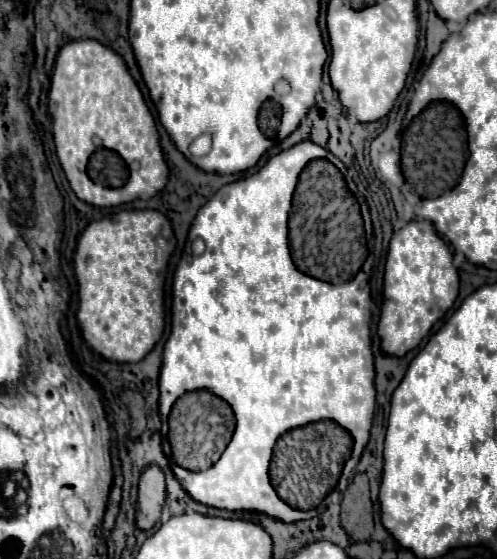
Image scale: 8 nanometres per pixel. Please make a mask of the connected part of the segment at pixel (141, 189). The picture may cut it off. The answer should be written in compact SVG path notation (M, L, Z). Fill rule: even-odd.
M74 40L60 48L48 90L48 110L52 114L52 136L58 162L74 194L92 206L120 206L136 198L148 200L160 192L168 180L168 168L160 150L154 118L144 104L142 92L128 74L122 58L96 40Z

